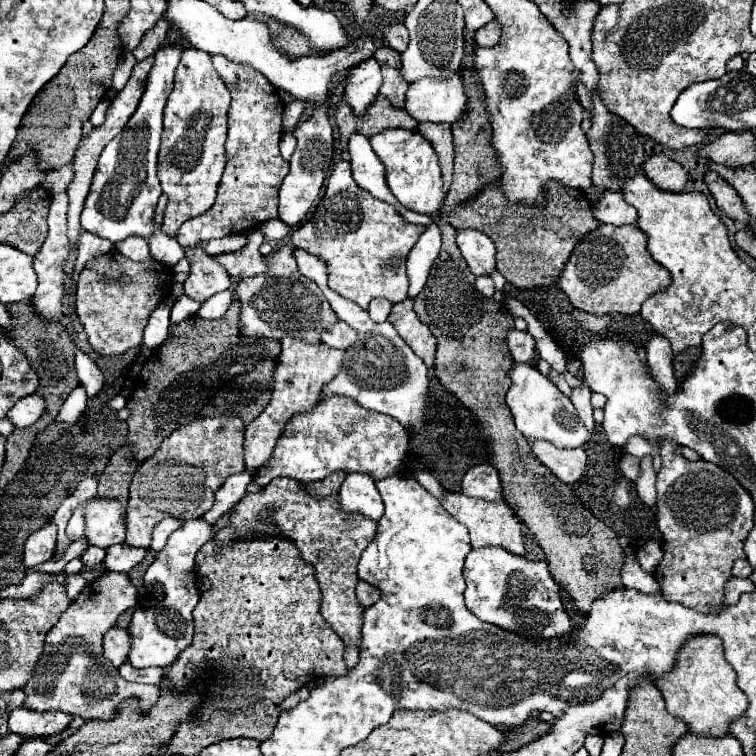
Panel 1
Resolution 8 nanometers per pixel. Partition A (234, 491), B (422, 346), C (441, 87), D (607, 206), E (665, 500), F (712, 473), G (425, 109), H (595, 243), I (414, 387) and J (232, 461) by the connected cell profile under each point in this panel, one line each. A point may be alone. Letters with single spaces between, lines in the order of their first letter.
A
B
C G
D
E F
H
I
J

